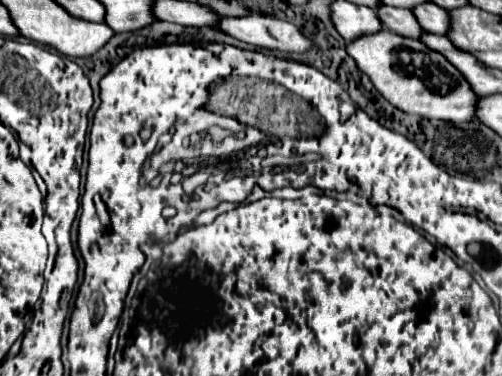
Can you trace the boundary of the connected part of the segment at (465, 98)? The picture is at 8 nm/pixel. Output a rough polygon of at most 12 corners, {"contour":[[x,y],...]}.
{"contour":[[381,30],[347,50],[399,110],[457,124],[479,96],[443,54]]}

